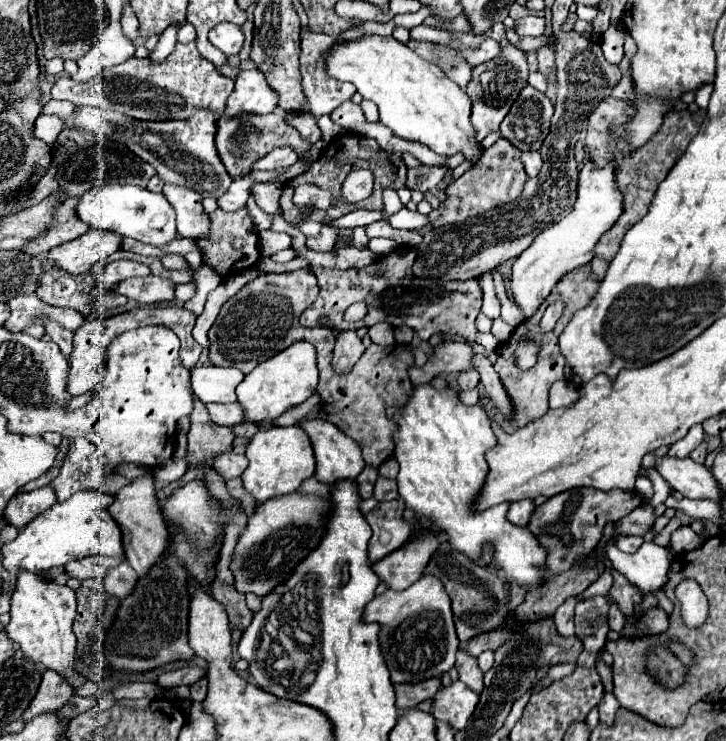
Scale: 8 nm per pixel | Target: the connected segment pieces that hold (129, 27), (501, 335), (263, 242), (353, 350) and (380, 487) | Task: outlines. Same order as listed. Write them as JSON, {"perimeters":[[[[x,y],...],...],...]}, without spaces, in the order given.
{"perimeters":[[[[126,4],[122,12],[121,25],[123,33],[130,39],[135,39],[139,36],[138,20],[133,15],[132,8],[130,8],[129,4]]],[[[500,317],[492,321],[492,331],[490,331],[490,333],[492,333],[500,343],[508,341],[508,335],[512,335],[512,331],[514,331],[514,327],[510,327],[508,323],[504,323]]],[[[262,231],[258,243],[260,243],[258,247],[262,249],[262,255],[270,257],[270,255],[274,255],[276,251],[288,249],[288,247],[292,245],[292,239],[290,239],[290,235],[286,235],[286,233],[278,233],[278,231]]],[[[342,331],[336,335],[336,347],[334,347],[334,371],[340,373],[348,373],[352,369],[352,365],[362,357],[364,353],[364,345],[360,341],[360,337],[356,335],[356,331]]],[[[380,477],[380,479],[376,481],[376,487],[374,487],[374,499],[376,499],[376,501],[392,501],[392,499],[396,499],[396,497],[398,497],[396,481]]]]}

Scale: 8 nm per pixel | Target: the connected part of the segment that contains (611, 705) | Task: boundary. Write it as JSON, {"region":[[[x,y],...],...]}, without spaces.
{"region":[[[612,693],[604,695],[604,699],[598,705],[598,711],[600,711],[600,723],[606,723],[606,725],[614,723],[614,717],[618,711],[618,701],[614,701]]]}

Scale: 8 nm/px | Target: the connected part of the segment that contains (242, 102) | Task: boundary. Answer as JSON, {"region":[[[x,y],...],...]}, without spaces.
{"region":[[[258,69],[242,71],[236,79],[234,91],[226,101],[226,117],[240,117],[244,113],[266,115],[276,107],[276,93],[266,85],[266,77],[258,73]]]}

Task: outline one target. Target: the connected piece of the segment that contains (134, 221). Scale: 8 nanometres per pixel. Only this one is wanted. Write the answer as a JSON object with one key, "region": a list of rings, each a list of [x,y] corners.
{"region":[[[100,185],[96,189],[86,191],[78,205],[76,217],[84,221],[92,229],[114,231],[122,237],[132,237],[136,241],[162,247],[176,237],[176,213],[174,207],[166,201],[164,195],[152,193],[148,189],[140,189],[138,185]]]}

